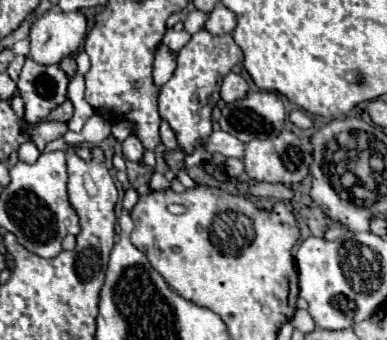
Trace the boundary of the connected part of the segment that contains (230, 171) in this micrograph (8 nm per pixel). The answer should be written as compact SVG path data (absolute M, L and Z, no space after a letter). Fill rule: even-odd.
M228 158L225 161L226 172L231 177L239 177L244 173L244 165L240 159Z

